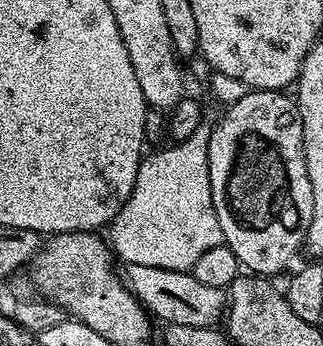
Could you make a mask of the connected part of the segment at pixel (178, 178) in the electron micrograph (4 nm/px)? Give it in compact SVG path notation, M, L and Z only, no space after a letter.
M203 127L188 135L188 139L170 143L167 149L162 149L151 157L150 154L143 156L132 195L128 195L124 207L108 226L108 244L119 262L140 267L190 271L193 270L196 259L204 255L204 251L223 244L220 219L216 219L216 207L212 203L212 183L208 173L210 135L211 130Z

